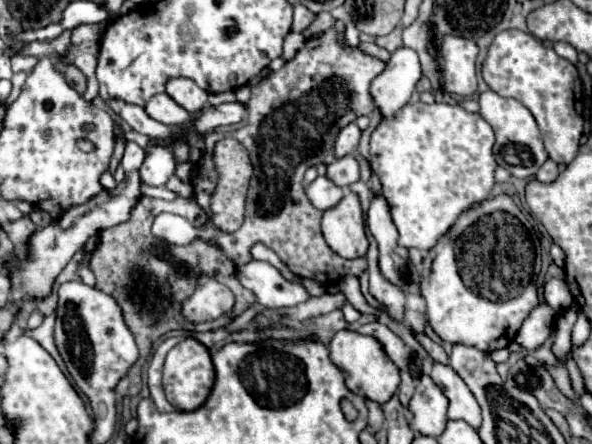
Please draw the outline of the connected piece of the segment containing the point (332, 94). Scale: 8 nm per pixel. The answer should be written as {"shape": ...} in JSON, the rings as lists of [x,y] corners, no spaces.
{"shape":[[[329,29],[319,37],[307,39],[303,49],[299,49],[297,55],[293,59],[289,59],[279,73],[263,79],[253,89],[253,95],[249,99],[249,123],[243,129],[237,129],[231,133],[211,133],[205,137],[205,145],[207,145],[207,149],[203,153],[205,163],[199,169],[203,179],[193,183],[195,201],[207,203],[207,195],[213,195],[213,187],[217,187],[217,169],[213,163],[213,149],[215,149],[215,143],[219,139],[231,135],[231,137],[237,137],[239,141],[243,141],[243,147],[247,147],[251,163],[255,167],[255,177],[253,177],[253,183],[251,183],[251,189],[247,195],[245,223],[235,233],[215,231],[217,239],[211,239],[225,251],[227,257],[231,257],[233,263],[237,263],[237,265],[247,263],[251,259],[249,247],[253,243],[261,241],[267,247],[271,247],[291,267],[291,271],[295,275],[307,277],[307,279],[317,279],[321,285],[331,285],[331,283],[343,279],[345,275],[357,275],[359,277],[367,269],[367,261],[363,257],[349,261],[349,259],[343,259],[329,249],[323,235],[319,235],[323,213],[309,203],[301,181],[303,181],[303,173],[309,167],[317,167],[319,163],[335,161],[333,143],[345,125],[349,125],[351,121],[355,121],[361,115],[373,113],[373,101],[369,97],[369,83],[383,69],[385,69],[385,63],[377,57],[371,57],[371,55],[361,53],[361,51],[349,51],[347,53],[347,49],[337,45],[335,29]]]}

